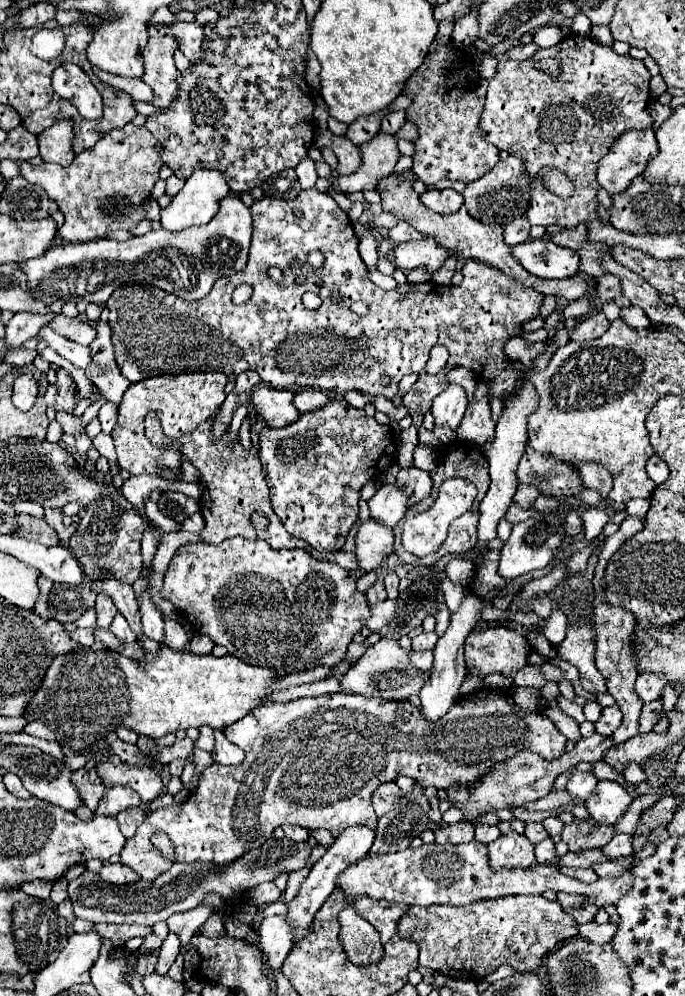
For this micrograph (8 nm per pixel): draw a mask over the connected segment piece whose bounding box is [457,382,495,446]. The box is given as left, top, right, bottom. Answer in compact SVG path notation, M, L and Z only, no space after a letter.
M477 382L475 390L475 402L467 406L465 418L461 422L461 428L457 430L457 438L471 442L475 446L485 446L495 438L495 422L491 420L491 408L485 404L485 384Z

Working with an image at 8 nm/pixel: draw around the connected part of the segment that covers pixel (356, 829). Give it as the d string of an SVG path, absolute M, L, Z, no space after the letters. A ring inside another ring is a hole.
M361 824L349 826L349 828L345 828L345 830L341 832L341 836L337 836L335 844L325 852L325 856L323 856L321 860L317 860L317 864L311 868L309 876L305 878L299 896L289 904L287 916L289 916L289 922L295 926L295 938L293 938L293 942L301 940L301 938L309 932L315 912L323 906L323 902L325 902L325 900L329 898L329 894L335 890L335 880L337 880L337 876L339 876L345 868L349 868L351 864L355 864L357 860L365 858L365 856L369 854L369 848L371 848L373 840L375 840L375 830L373 830L373 828L361 826Z

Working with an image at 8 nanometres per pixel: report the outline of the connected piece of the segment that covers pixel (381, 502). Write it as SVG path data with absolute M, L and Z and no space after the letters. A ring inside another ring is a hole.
M383 484L377 494L369 500L371 518L379 520L381 524L389 524L391 528L405 516L409 508L409 494L405 488L393 484Z

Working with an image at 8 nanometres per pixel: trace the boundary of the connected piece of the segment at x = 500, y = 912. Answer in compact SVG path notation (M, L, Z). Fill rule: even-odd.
M505 896L483 900L473 906L433 906L409 908L401 918L401 936L419 944L419 964L447 978L481 980L499 966L511 966L517 972L533 972L543 958L561 942L579 936L577 920L563 910L557 900L535 896Z

